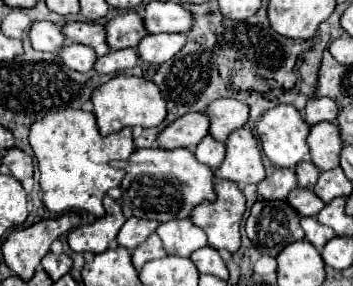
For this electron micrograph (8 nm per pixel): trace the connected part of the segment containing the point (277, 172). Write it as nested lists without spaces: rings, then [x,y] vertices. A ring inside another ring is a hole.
[[[275,168],[263,182],[259,182],[257,192],[263,200],[287,200],[287,194],[293,188],[297,188],[295,172],[289,168]]]

